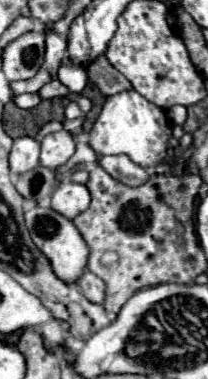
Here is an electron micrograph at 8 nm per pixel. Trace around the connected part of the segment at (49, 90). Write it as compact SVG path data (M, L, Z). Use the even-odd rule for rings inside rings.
M54 79L54 81L50 81L48 85L44 85L40 91L38 91L38 95L42 97L42 99L52 99L52 97L68 97L68 87L62 83L62 81L58 81L58 79Z

